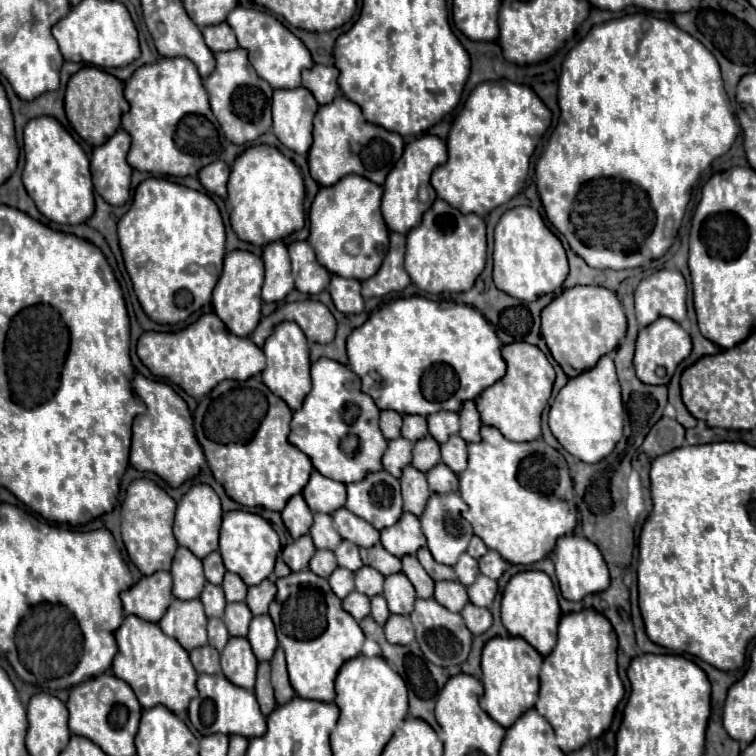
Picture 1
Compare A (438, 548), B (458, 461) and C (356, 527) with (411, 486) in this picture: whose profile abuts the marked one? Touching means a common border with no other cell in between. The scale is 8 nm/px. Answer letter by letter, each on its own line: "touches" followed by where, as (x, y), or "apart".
A: touches (426, 504)
B: apart
C: apart

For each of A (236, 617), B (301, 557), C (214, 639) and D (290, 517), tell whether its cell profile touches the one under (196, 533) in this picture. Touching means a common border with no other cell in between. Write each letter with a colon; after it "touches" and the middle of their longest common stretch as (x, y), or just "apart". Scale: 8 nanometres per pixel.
A: apart
B: apart
C: apart
D: apart

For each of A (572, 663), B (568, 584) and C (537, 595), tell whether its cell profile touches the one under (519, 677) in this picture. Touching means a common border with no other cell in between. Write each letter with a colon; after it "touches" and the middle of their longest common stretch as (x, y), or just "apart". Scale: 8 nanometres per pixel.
A: touches (538, 682)
B: apart
C: touches (527, 643)

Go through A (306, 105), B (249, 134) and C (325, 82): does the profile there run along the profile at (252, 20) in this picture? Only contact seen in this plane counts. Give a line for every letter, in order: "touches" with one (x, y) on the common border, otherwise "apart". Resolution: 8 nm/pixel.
A: touches (286, 89)
B: touches (255, 69)
C: touches (302, 73)

